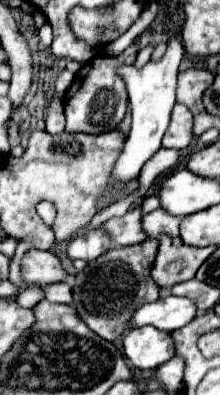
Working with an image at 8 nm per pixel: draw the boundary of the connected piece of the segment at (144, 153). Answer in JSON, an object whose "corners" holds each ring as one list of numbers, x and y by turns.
{"corners":[[173,33,167,41,167,51,161,61,157,61,157,63,149,61,143,69,135,69,133,65,125,65,125,67,117,69,117,73,125,79,129,103,131,103,131,111,133,111,133,125,127,135,123,153,117,161,117,167,113,171,113,175,115,175,113,191,117,191,117,195,121,193,121,189,127,181,131,181,139,175,141,167,153,157,153,153,157,153,161,149,161,139,169,127,171,111,175,105,175,87,177,87,177,73,179,73,177,67,179,67,181,59,183,59,183,43]]}

